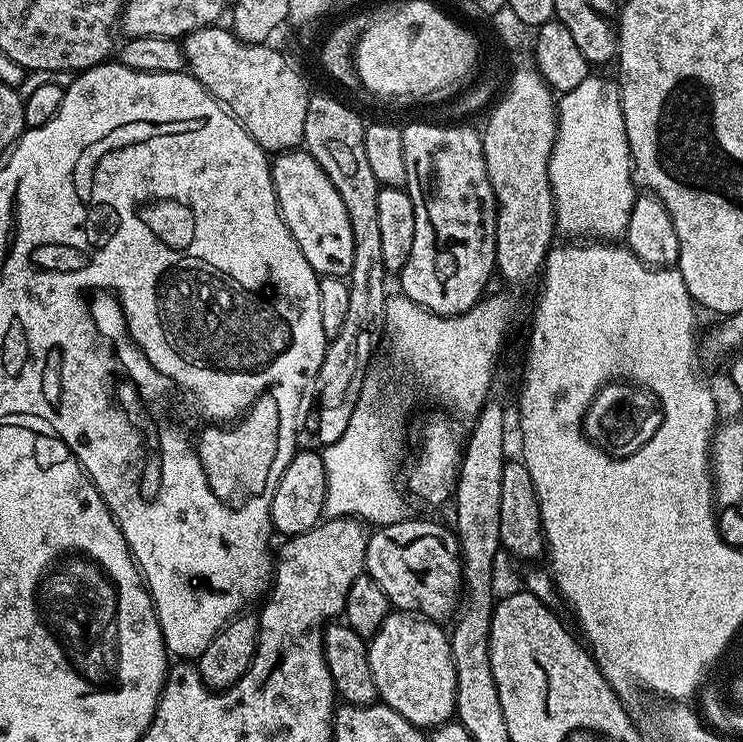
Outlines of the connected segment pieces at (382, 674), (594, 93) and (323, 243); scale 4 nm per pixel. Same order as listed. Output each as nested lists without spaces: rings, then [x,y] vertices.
[[[392,610],[385,616],[374,635],[367,641],[368,661],[372,671],[372,681],[376,683],[379,699],[391,705],[411,724],[421,725],[422,720],[434,719],[435,723],[451,721],[456,711],[456,671],[452,661],[452,646],[447,631],[439,628],[439,623],[428,618],[411,616],[408,610]]]
[[[588,74],[574,90],[559,97],[556,141],[548,173],[557,217],[608,216],[605,237],[618,238],[627,231],[634,199],[634,165],[615,79]]]
[[[300,150],[279,153],[270,164],[274,198],[280,203],[280,216],[317,274],[347,277],[354,262],[354,230],[350,230],[346,202],[342,202],[342,194],[312,153],[296,151]]]

